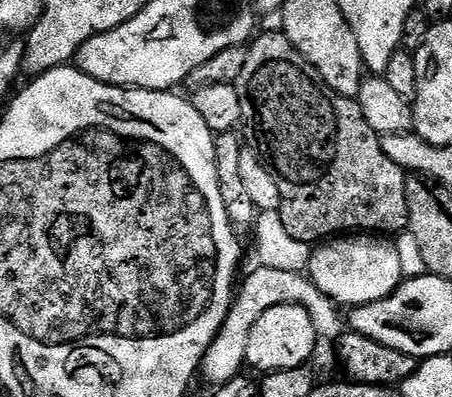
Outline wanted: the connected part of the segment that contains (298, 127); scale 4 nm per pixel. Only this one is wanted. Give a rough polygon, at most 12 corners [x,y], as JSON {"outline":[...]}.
{"outline":[[280,30],[237,78],[297,241],[409,226],[407,172]]}

